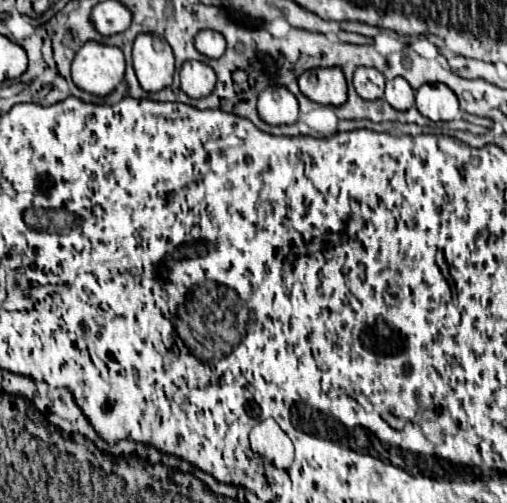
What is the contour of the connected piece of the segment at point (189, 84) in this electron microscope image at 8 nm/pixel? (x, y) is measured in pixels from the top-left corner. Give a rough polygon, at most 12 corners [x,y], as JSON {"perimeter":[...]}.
{"perimeter":[[188,60],[180,84],[190,98],[214,90],[216,74],[208,64]]}

